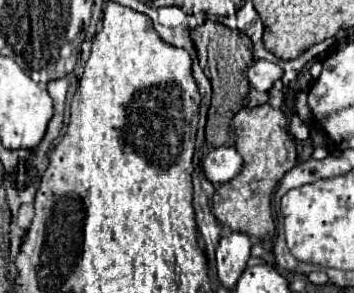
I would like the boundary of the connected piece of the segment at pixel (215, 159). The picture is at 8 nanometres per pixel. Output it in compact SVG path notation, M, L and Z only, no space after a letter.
M221 146L211 150L203 158L203 172L213 186L221 186L229 180L233 180L243 166L243 160L239 152L233 146Z

